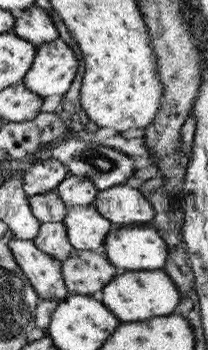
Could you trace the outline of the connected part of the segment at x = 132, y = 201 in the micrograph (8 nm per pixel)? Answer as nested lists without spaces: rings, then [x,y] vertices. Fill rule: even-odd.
[[[128,184],[117,185],[102,190],[93,205],[110,219],[114,227],[147,222],[155,216],[153,206],[143,198],[136,184],[131,187]]]

